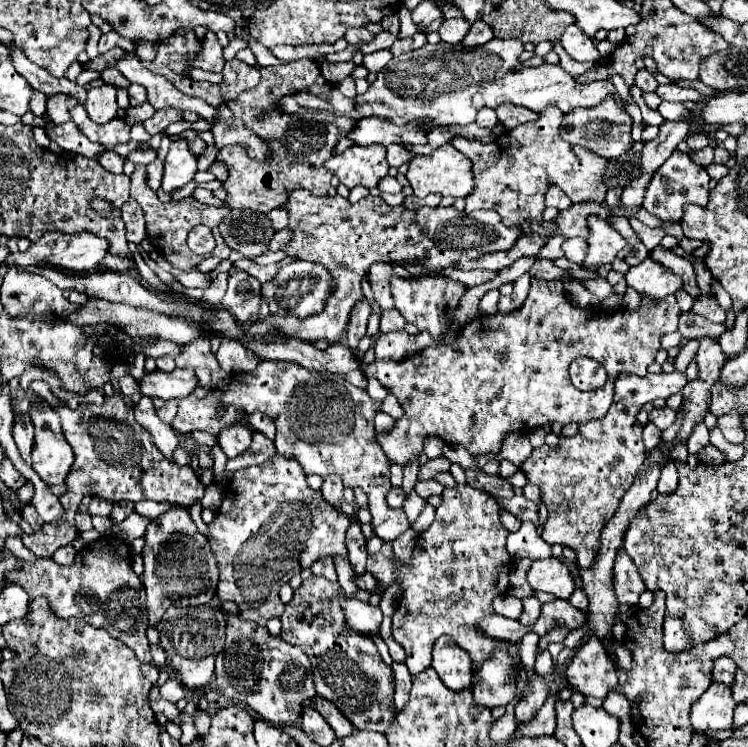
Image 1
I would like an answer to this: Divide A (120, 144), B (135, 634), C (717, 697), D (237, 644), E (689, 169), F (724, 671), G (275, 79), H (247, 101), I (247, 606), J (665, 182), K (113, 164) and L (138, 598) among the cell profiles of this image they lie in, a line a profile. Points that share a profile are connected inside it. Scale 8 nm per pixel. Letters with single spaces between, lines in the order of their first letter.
A
B L
C
D
E J
F
G H
I
K

